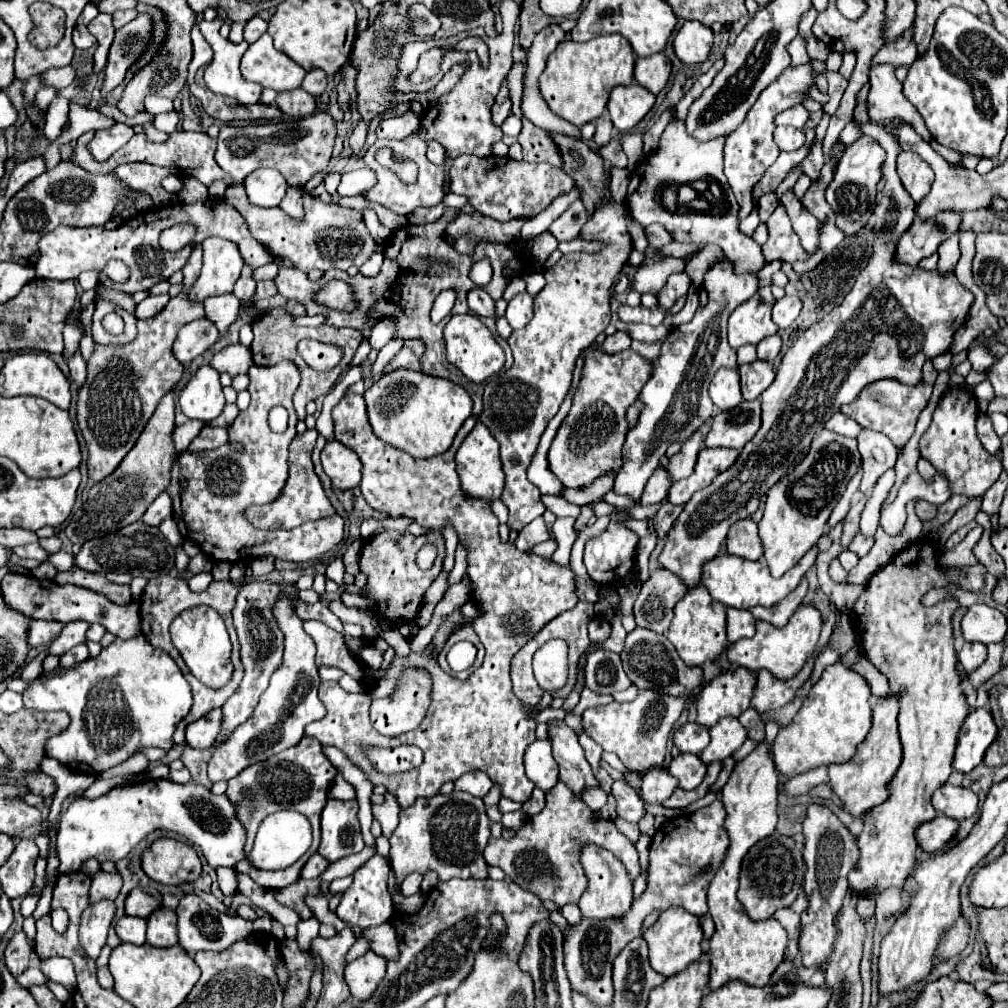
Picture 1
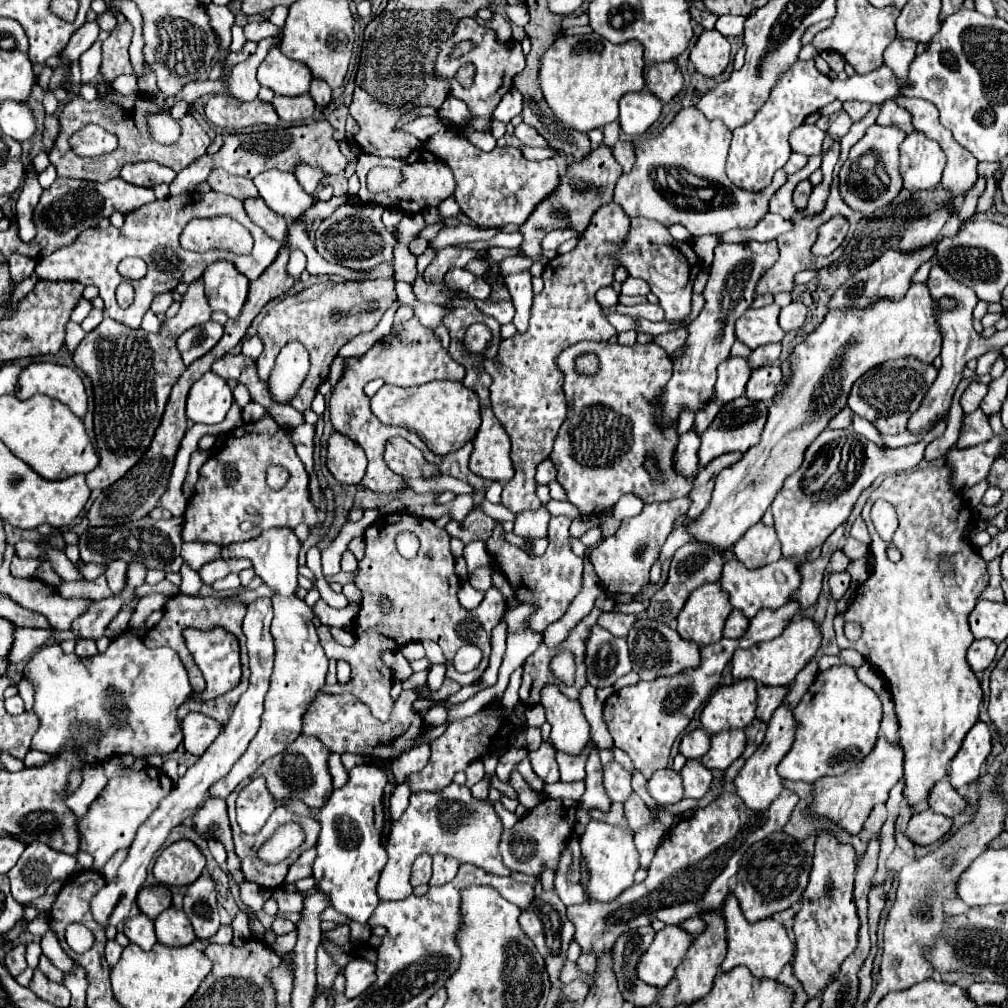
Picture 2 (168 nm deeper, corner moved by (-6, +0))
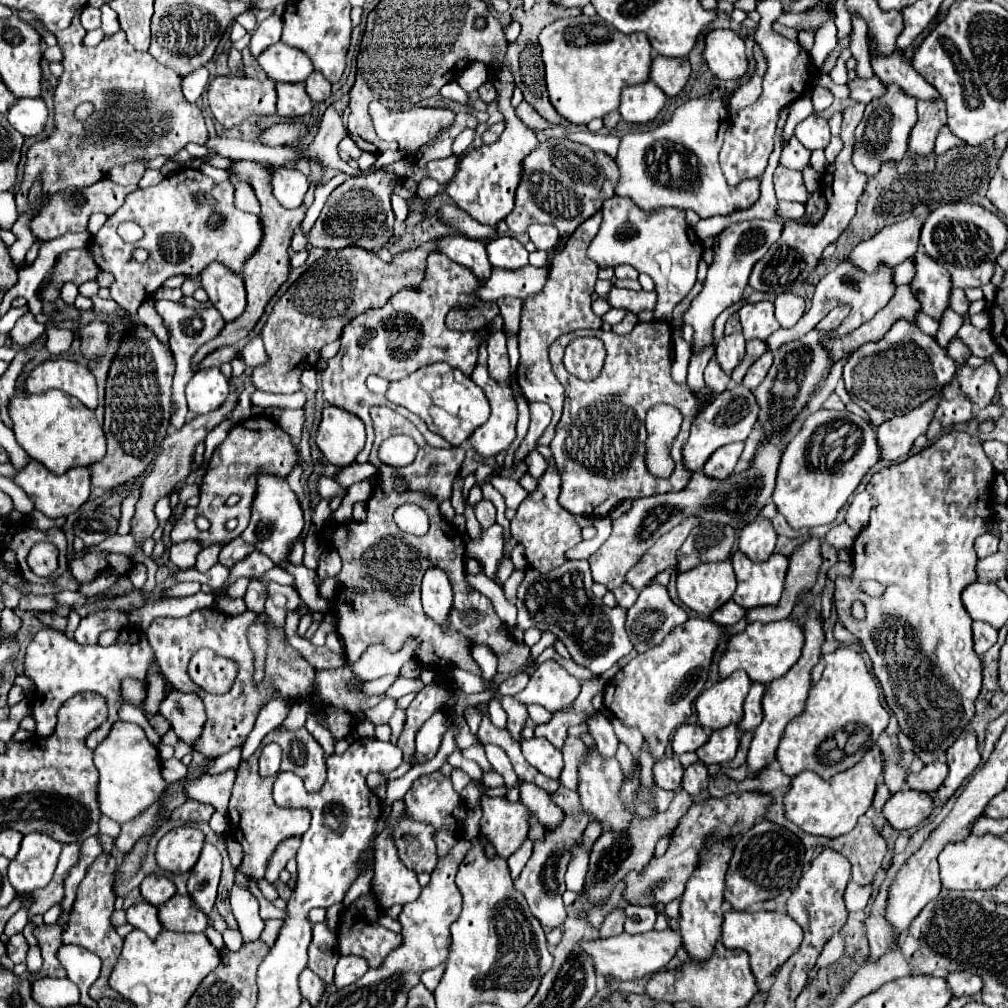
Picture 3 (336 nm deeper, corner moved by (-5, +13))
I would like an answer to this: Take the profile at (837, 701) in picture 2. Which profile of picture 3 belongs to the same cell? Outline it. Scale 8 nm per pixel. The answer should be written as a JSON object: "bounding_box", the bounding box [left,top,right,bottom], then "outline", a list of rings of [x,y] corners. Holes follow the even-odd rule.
{"bounding_box":[776,646,890,780],"outline":[[[848,646],[838,648],[832,654],[824,654],[824,664],[822,678],[810,688],[804,714],[786,726],[784,738],[776,750],[776,760],[788,776],[812,770],[828,780],[840,770],[854,766],[888,726],[890,716],[880,704],[876,680],[858,652]]]}

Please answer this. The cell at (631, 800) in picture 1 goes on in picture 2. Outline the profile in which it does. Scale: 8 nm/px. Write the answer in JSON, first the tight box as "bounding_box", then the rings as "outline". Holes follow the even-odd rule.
{"bounding_box":[603,761,631,803],"outline":[[[617,761],[603,767],[603,787],[611,801],[623,803],[631,795],[631,775]]]}

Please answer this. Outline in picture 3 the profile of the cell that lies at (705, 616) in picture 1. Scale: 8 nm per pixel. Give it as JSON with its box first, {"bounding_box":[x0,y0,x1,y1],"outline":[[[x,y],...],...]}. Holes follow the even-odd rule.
{"bounding_box":[676,560,736,618],"outline":[[[730,560],[700,564],[676,580],[680,602],[696,614],[710,618],[736,590],[736,578]]]}

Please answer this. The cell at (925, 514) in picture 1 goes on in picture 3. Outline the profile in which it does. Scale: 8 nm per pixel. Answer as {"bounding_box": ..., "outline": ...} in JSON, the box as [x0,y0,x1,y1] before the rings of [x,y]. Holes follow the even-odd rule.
{"bounding_box":[834,432,994,764],"outline":[[[948,432],[944,434],[936,444],[924,448],[922,452],[918,452],[916,456],[910,456],[908,460],[900,462],[900,464],[892,464],[888,468],[882,468],[878,470],[870,482],[866,484],[866,490],[872,494],[872,498],[876,498],[876,506],[872,508],[870,512],[870,522],[868,526],[858,534],[856,542],[854,542],[854,548],[852,548],[852,564],[854,564],[854,576],[852,580],[844,580],[844,578],[838,578],[836,580],[836,590],[834,590],[834,606],[836,606],[836,612],[838,612],[838,620],[840,624],[852,632],[854,636],[858,636],[864,644],[864,650],[866,654],[870,656],[872,660],[872,666],[874,666],[874,674],[876,678],[880,680],[882,684],[882,690],[884,690],[884,696],[886,696],[886,702],[888,706],[894,710],[896,718],[898,718],[898,724],[900,724],[900,730],[914,742],[914,754],[924,762],[924,764],[930,764],[930,762],[936,762],[938,756],[942,756],[954,742],[956,738],[962,734],[964,728],[968,728],[972,716],[974,716],[974,702],[980,694],[980,688],[982,688],[982,662],[980,658],[974,654],[972,650],[972,618],[966,614],[966,608],[960,600],[960,594],[966,586],[970,586],[972,582],[978,580],[978,574],[976,574],[976,562],[978,562],[978,556],[974,552],[974,540],[978,536],[982,536],[984,532],[988,532],[990,524],[992,524],[992,514],[990,514],[990,486],[992,486],[992,480],[994,480],[994,468],[990,464],[990,460],[986,458],[984,450],[982,450],[982,440],[980,438],[974,438],[974,436],[968,436],[966,432]],[[864,578],[872,578],[880,584],[886,586],[884,590],[884,596],[878,596],[878,598],[870,598],[868,594],[864,594],[860,590],[860,582]],[[852,600],[862,600],[864,606],[866,606],[866,618],[862,622],[854,622],[852,616],[850,616],[850,602]]]}

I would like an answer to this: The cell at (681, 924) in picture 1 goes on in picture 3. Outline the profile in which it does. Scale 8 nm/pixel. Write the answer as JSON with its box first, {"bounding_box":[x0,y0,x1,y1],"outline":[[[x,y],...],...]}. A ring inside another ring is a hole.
{"bounding_box":[582,928,682,980],"outline":[[[672,928],[650,930],[644,934],[634,934],[634,936],[624,932],[620,936],[612,936],[606,940],[582,942],[584,952],[594,960],[596,972],[602,976],[614,976],[616,980],[636,980],[636,978],[644,978],[664,970],[680,946],[682,946],[680,932]]]}

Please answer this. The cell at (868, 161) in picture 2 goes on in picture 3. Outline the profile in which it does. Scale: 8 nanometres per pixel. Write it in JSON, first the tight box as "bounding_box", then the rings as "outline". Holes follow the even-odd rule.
{"bounding_box":[852,86,916,178],"outline":[[[886,86],[888,94],[884,98],[878,98],[876,102],[870,102],[866,106],[864,118],[856,128],[856,144],[852,152],[852,164],[858,172],[866,174],[868,178],[874,178],[880,172],[880,166],[886,162],[902,162],[908,150],[908,130],[916,124],[916,100],[904,96],[902,90],[896,90],[896,86]]]}

